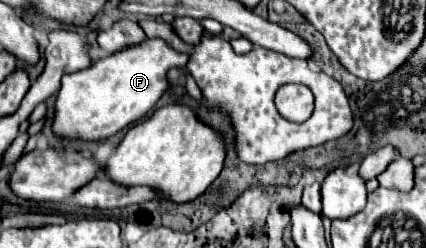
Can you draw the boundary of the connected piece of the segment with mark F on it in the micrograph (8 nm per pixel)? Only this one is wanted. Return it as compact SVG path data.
M147 39L141 45L95 61L89 69L65 75L55 97L55 113L51 123L53 135L57 139L79 141L105 141L113 137L121 129L145 117L145 113L169 87L167 71L171 67L187 65L187 61L187 53L173 51L161 39Z

